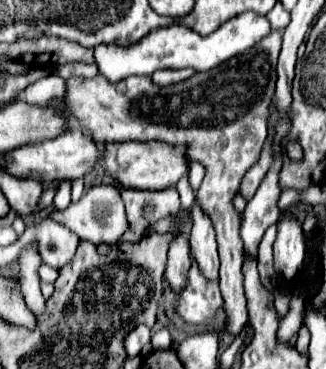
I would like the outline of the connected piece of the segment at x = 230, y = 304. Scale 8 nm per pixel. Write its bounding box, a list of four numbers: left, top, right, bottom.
[66,32,282,334]

